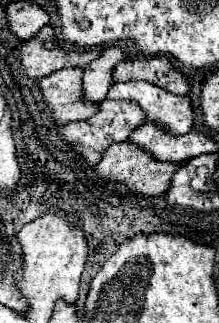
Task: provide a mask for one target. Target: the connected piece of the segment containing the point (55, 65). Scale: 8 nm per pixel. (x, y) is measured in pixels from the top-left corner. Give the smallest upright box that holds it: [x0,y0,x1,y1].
[21,26,101,78]

